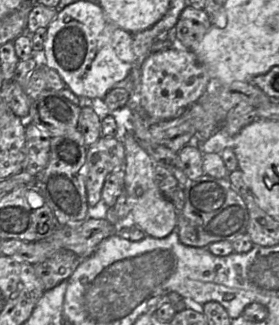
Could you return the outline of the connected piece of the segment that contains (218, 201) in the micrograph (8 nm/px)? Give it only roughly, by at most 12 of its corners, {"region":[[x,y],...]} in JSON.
{"region":[[228,178],[188,181],[182,244],[208,248],[247,233],[249,212]]}

